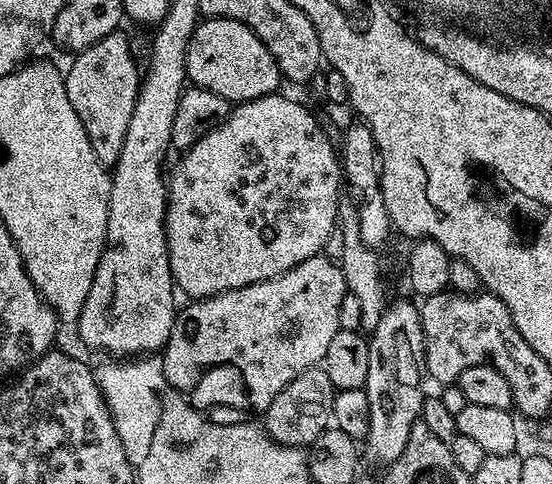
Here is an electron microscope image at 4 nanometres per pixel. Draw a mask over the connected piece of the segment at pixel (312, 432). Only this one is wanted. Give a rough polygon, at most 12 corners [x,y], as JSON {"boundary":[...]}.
{"boundary":[[320,365],[288,381],[264,412],[283,447],[309,448],[334,418]]}

